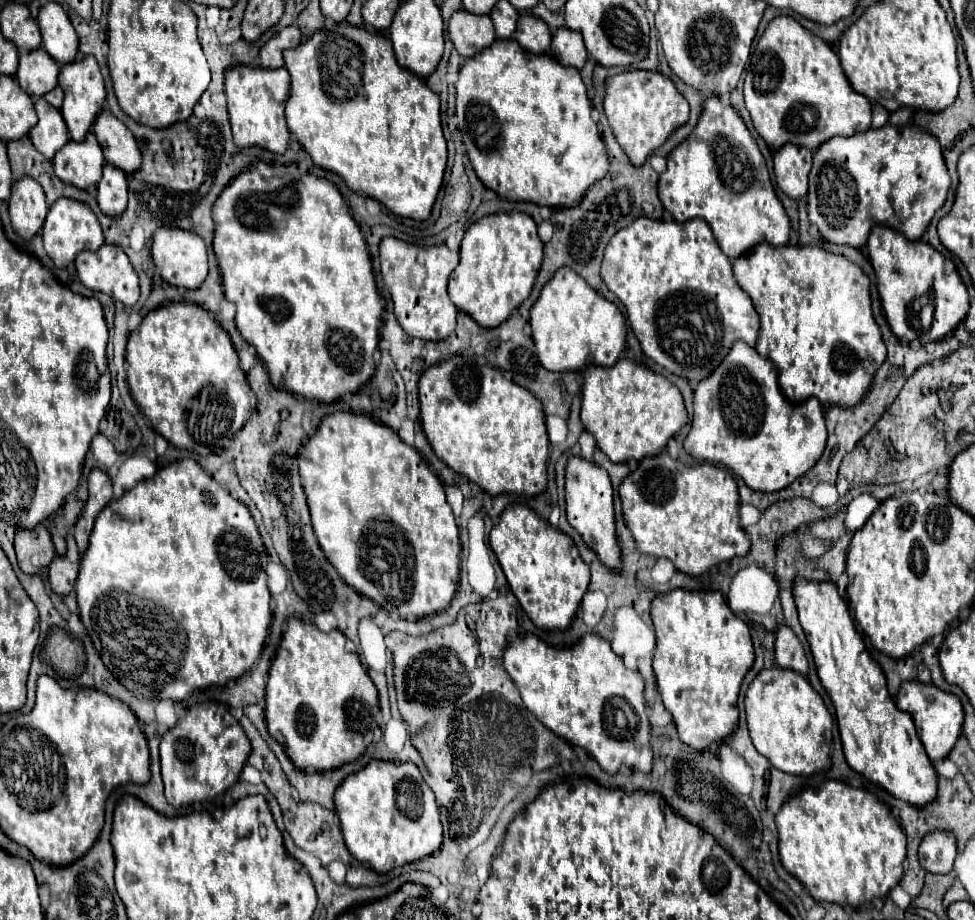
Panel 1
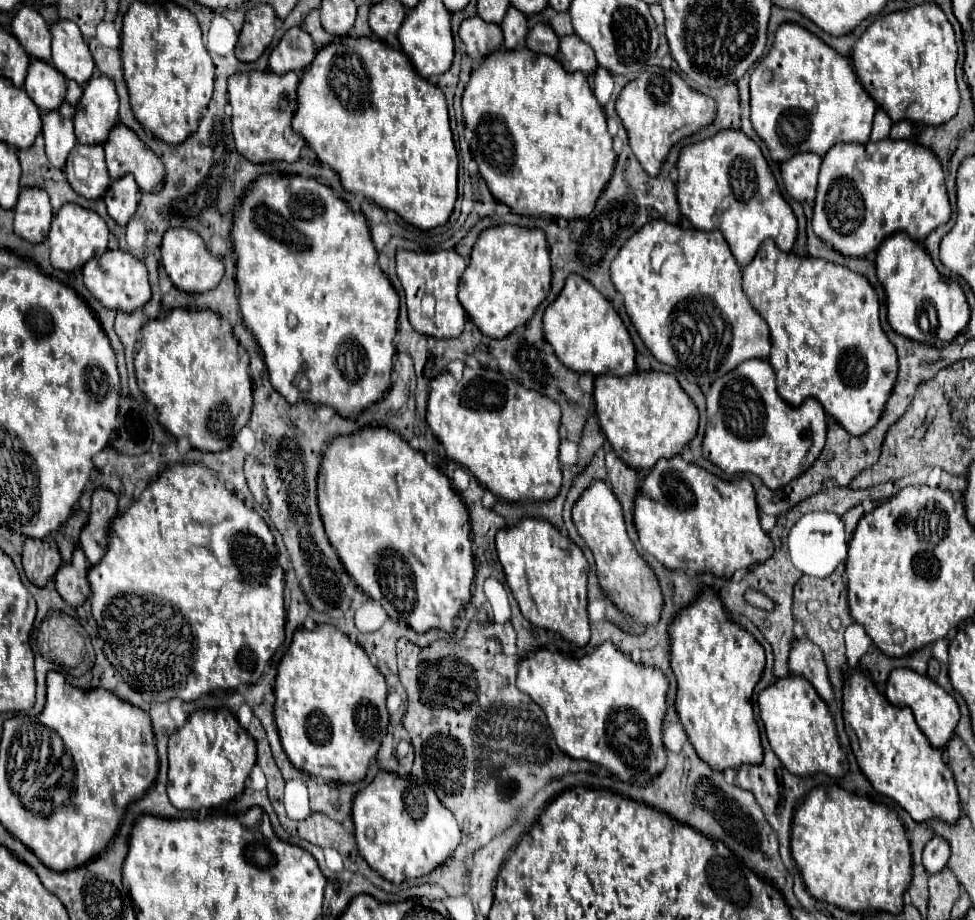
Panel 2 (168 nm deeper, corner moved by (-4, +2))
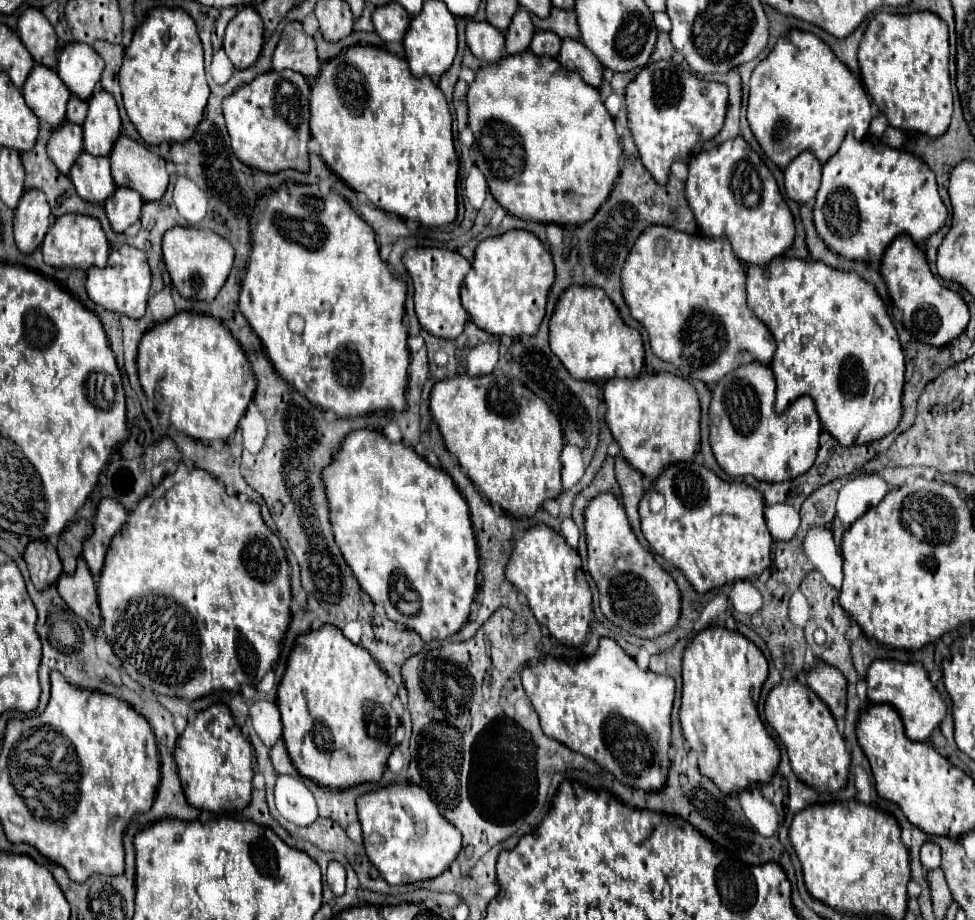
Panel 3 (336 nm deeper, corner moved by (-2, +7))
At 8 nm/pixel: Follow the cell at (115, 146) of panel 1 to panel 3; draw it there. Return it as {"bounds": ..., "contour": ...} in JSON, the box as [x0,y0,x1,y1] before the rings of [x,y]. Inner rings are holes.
{"bounds":[110,137,168,201],"contour":[[[120,137],[110,153],[112,177],[118,187],[140,193],[144,201],[156,201],[166,193],[168,171],[164,159],[130,137]]]}

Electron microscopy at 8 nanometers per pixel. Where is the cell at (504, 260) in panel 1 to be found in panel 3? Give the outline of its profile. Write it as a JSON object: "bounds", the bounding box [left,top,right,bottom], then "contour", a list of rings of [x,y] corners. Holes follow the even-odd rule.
{"bounds":[462,231,554,337],"contour":[[[508,231],[498,237],[488,237],[476,247],[476,257],[472,263],[472,271],[462,281],[462,305],[466,307],[470,319],[490,335],[502,337],[522,337],[536,335],[538,327],[546,313],[548,291],[554,283],[554,261],[540,239],[528,231]]]}

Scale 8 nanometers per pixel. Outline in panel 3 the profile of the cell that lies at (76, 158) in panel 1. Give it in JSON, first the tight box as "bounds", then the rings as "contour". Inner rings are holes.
{"bounds":[70,153,116,203],"contour":[[[82,153],[70,171],[70,179],[78,195],[90,203],[104,203],[116,191],[116,183],[112,181],[108,169],[108,157],[92,157]]]}

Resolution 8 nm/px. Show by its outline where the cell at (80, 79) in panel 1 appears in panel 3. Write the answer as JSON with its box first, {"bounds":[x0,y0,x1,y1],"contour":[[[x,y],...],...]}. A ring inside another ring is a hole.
{"bounds":[82,91,122,157],"contour":[[[96,91],[88,101],[88,117],[82,125],[84,147],[94,157],[108,157],[112,145],[118,141],[122,123],[116,101],[106,91]]]}

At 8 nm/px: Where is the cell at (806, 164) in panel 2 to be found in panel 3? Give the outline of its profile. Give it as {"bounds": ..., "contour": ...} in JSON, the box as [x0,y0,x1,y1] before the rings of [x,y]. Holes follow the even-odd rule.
{"bounds":[784,153,822,205],"contour":[[[800,153],[786,169],[784,169],[784,189],[790,199],[796,203],[808,205],[814,201],[818,185],[820,185],[822,165],[812,153]]]}

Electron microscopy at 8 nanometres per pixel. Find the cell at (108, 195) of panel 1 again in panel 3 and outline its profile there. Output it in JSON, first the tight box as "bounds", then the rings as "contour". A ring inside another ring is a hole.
{"bounds":[106,187,142,233],"contour":[[[118,187],[106,201],[106,215],[116,233],[124,233],[140,219],[142,197],[134,189]]]}

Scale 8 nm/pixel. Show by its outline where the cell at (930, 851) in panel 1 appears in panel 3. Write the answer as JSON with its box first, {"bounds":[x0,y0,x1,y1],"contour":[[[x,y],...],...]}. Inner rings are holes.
{"bounds":[920,841,940,871],"contour":[[[932,841],[924,843],[922,851],[920,851],[920,859],[922,859],[924,869],[928,869],[928,871],[940,867],[940,847],[936,843],[932,843]]]}

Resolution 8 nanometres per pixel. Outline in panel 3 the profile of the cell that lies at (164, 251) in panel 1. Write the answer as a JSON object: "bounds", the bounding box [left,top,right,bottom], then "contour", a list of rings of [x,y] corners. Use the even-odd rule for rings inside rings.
{"bounds":[162,227,234,301],"contour":[[[172,227],[164,233],[162,249],[164,249],[166,269],[172,277],[172,285],[178,289],[182,297],[198,299],[198,301],[212,301],[216,297],[216,293],[222,289],[224,281],[228,279],[228,273],[234,263],[232,245],[224,237],[208,229]]]}

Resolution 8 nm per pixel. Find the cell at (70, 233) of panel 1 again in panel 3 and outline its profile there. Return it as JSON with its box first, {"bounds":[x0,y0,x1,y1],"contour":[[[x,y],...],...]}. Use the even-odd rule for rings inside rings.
{"bounds":[42,215,110,271],"contour":[[[62,215],[54,221],[54,225],[48,229],[44,243],[42,243],[42,255],[44,263],[54,269],[82,269],[88,271],[90,267],[104,267],[108,261],[110,243],[102,231],[100,221],[96,221],[90,215]]]}

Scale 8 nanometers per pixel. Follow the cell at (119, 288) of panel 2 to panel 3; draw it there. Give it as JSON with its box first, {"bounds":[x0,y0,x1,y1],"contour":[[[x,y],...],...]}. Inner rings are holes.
{"bounds":[86,245,152,319],"contour":[[[120,245],[118,249],[112,249],[106,267],[88,269],[86,291],[88,291],[88,297],[96,305],[100,305],[100,307],[104,307],[104,309],[108,309],[112,313],[126,315],[130,319],[142,319],[144,313],[146,313],[146,301],[148,301],[150,283],[152,283],[152,275],[150,275],[146,255],[140,253],[140,249],[136,249],[136,247]]]}

